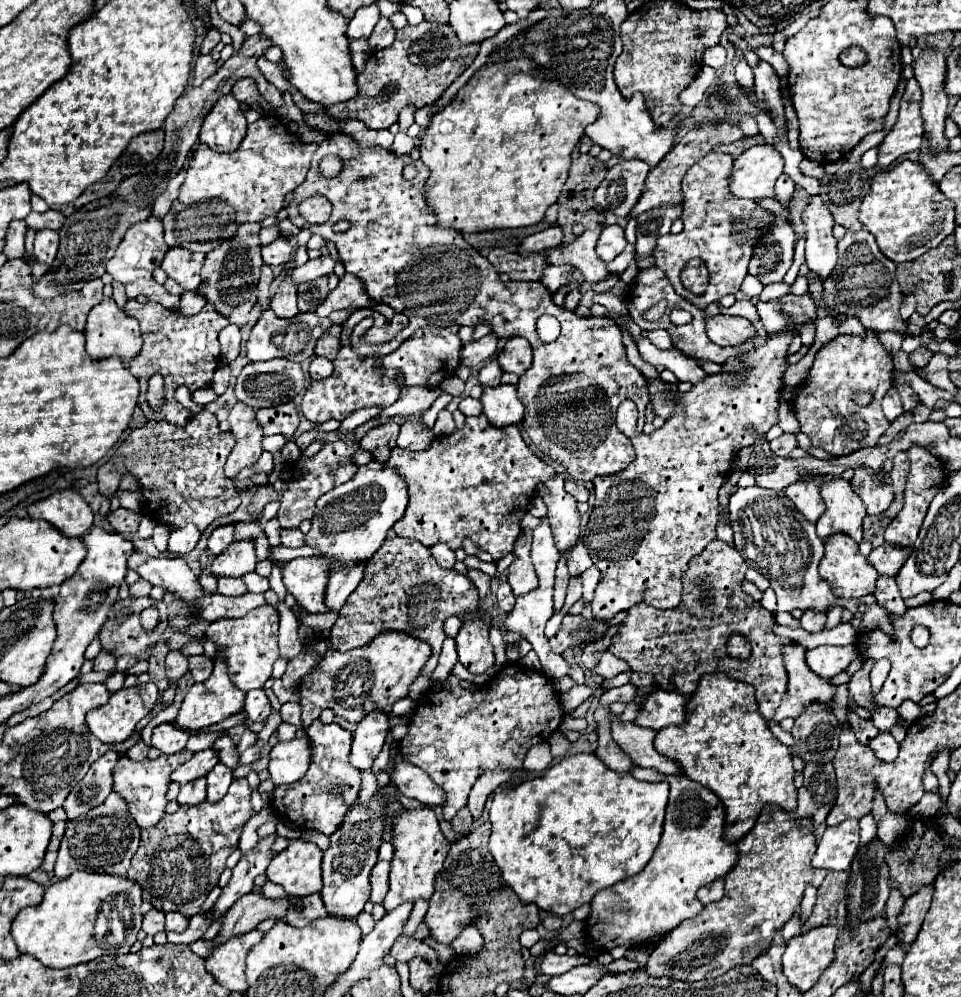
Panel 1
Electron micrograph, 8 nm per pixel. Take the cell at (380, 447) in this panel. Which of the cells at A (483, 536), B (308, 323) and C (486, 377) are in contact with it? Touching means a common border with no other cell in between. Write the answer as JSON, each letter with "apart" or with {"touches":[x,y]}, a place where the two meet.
{"A":{"touches":[389,454]},"B":"apart","C":"apart"}

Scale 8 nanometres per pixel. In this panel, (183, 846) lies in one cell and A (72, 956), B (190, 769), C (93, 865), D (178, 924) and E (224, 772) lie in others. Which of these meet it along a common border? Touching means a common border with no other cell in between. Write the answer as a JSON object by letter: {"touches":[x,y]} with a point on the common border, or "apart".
{"A":{"touches":[138,884]},"B":"apart","C":{"touches":[134,853]},"D":{"touches":[178,912]},"E":{"touches":[223,796]}}

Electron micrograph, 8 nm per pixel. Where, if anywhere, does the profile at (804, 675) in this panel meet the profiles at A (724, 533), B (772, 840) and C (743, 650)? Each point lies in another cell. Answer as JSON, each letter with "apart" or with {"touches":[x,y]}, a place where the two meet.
{"A":"apart","B":"apart","C":"apart"}

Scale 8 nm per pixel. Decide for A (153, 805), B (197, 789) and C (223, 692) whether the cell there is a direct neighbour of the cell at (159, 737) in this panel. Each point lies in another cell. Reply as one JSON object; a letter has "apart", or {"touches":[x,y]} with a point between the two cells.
{"A":{"touches":[173,752]},"B":"apart","C":{"touches":[180,727]}}

